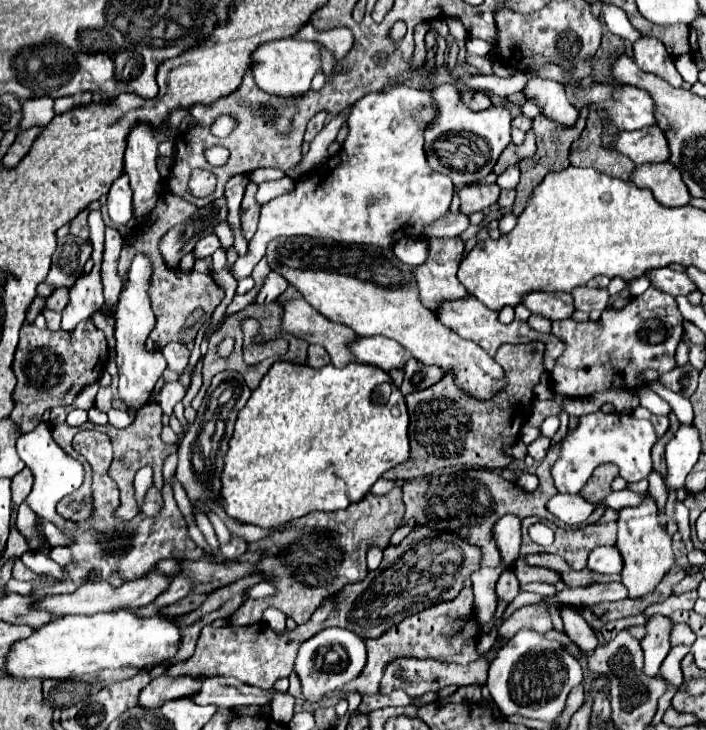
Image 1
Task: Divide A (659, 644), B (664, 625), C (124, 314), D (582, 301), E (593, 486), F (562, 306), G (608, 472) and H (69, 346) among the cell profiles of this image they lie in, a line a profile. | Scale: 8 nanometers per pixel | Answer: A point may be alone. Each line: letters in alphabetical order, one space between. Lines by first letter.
A B
C
D
E G
F
H

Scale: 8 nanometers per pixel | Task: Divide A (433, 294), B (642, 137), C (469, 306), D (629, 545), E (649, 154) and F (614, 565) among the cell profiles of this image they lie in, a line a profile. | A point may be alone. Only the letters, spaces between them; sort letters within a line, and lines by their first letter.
A
B E
C
D
F

